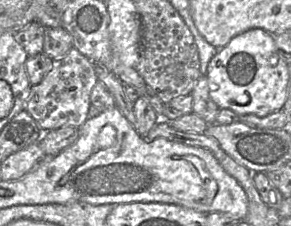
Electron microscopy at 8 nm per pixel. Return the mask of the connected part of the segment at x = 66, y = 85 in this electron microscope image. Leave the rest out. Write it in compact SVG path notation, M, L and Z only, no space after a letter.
M73 46L63 58L53 60L51 70L39 84L31 85L25 109L44 132L66 126L79 128L89 118L90 96L93 87L98 81L96 64Z

